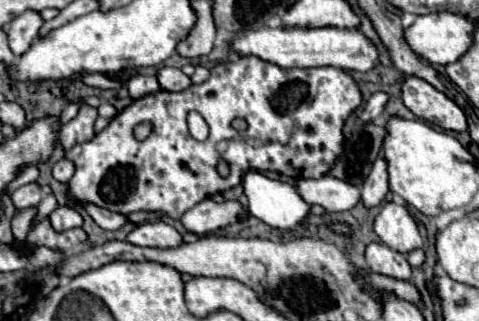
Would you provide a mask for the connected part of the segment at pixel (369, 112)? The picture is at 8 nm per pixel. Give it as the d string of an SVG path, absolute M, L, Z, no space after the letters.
M375 92L375 94L367 100L367 106L365 106L363 114L361 114L361 120L363 120L363 122L373 122L375 118L379 118L379 116L383 114L383 110L385 110L387 100L389 100L389 94L387 94L387 92Z

